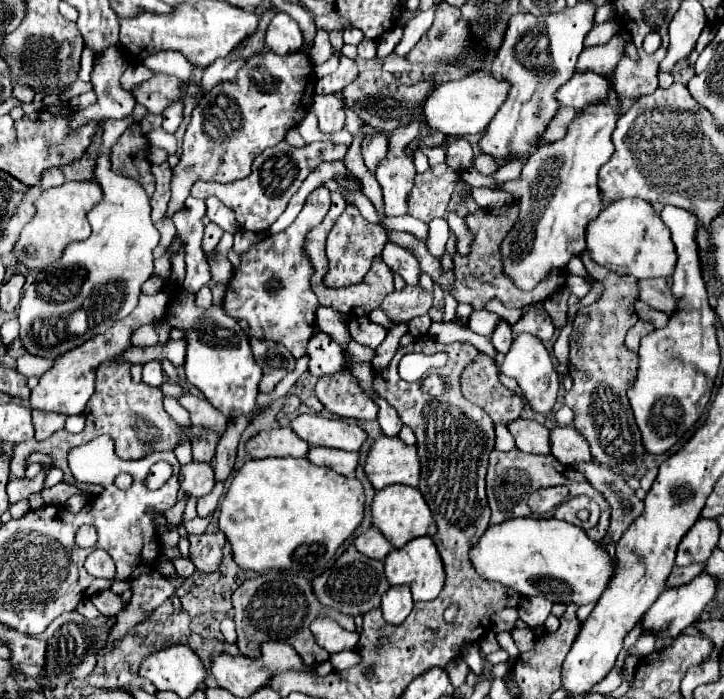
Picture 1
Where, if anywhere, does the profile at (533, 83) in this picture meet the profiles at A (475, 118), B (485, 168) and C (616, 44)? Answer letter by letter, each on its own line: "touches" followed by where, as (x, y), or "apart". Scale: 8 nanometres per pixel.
A: touches (505, 97)
B: touches (492, 158)
C: touches (577, 59)

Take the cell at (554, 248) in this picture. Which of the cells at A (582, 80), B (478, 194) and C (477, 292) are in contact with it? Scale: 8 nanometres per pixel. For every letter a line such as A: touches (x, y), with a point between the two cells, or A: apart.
A: touches (596, 102)
B: touches (509, 193)
C: touches (535, 287)

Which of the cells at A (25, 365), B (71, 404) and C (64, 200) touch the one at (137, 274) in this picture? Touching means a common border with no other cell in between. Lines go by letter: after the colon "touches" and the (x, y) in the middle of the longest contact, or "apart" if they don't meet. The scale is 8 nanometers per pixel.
A: touches (40, 355)
B: touches (100, 333)
C: touches (78, 240)

